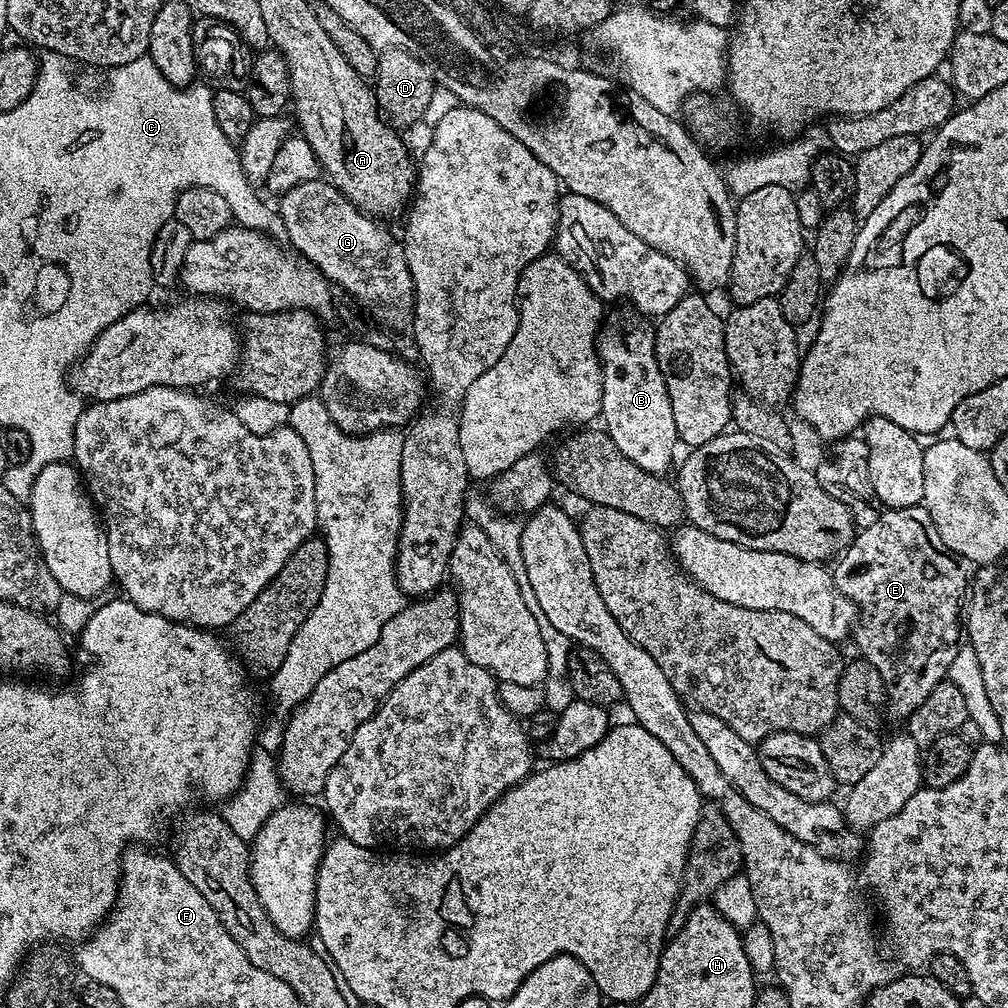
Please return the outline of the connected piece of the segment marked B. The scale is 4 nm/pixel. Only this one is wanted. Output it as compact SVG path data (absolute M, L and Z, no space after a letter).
M639 314L631 315L609 315L598 336L600 369L604 375L600 416L614 446L618 446L634 466L642 466L642 470L659 476L673 467L672 451L678 448L674 410L658 366L653 325Z

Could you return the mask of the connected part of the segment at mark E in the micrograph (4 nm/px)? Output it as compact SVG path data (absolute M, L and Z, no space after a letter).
M923 506L914 508L889 508L881 511L878 522L874 522L870 526L857 531L856 535L852 538L851 546L844 549L842 555L835 561L835 564L836 568L833 567L831 569L831 574L832 581L836 583L836 589L842 595L848 596L852 600L852 603L856 605L858 623L854 628L854 640L856 636L856 644L860 647L859 655L867 660L870 666L874 666L874 670L878 670L878 674L882 674L882 682L884 683L884 691L886 693L887 715L889 712L892 716L907 718L914 710L918 710L918 706L922 706L922 702L926 702L930 690L934 690L934 686L938 686L944 681L948 675L948 668L954 662L954 654L962 640L962 597L969 591L970 573L973 571L974 565L966 558L955 556L944 545L942 538L938 534L938 530L934 526L934 522L930 518L930 514Z

